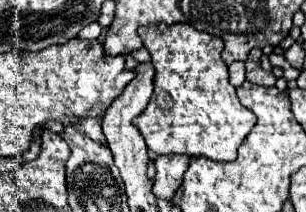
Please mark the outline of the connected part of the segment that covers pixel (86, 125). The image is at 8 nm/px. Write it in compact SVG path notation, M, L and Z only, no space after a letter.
M85 118L79 124L75 124L75 128L85 132L89 138L93 138L93 140L97 140L101 144L107 144L107 140L105 140L105 136L101 132L101 118Z

